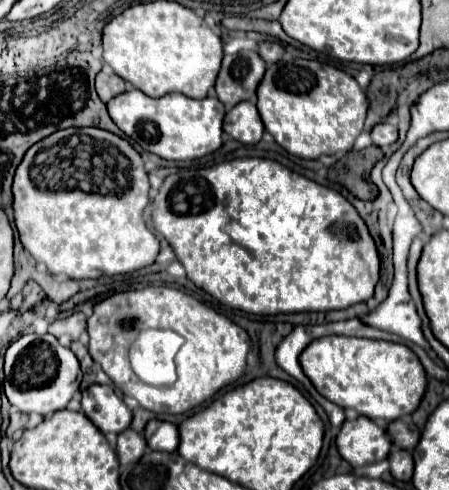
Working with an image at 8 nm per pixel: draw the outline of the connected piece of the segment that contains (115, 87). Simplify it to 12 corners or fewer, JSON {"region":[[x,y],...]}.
{"region":[[109,66],[97,74],[95,88],[103,102],[125,92],[125,80]]}

